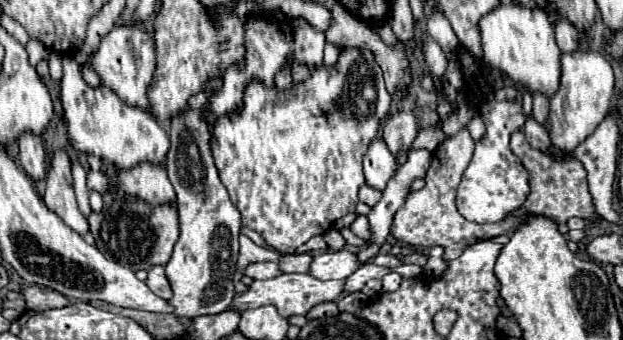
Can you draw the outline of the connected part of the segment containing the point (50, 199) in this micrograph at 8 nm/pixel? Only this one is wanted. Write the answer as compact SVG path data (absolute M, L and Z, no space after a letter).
M57 150L51 158L51 166L47 172L47 188L43 200L49 210L53 210L69 228L77 234L85 234L89 230L87 218L79 212L75 194L73 194L73 178L71 178L71 162L65 150Z

